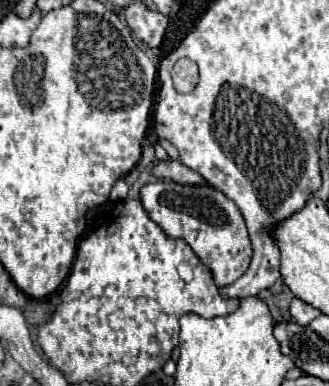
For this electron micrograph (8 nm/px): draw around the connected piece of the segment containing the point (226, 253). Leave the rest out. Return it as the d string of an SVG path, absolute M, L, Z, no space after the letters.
M168 180L144 184L140 202L146 214L172 238L184 238L196 256L210 266L216 286L226 286L238 280L250 266L252 246L248 230L238 206L212 186L182 186Z

